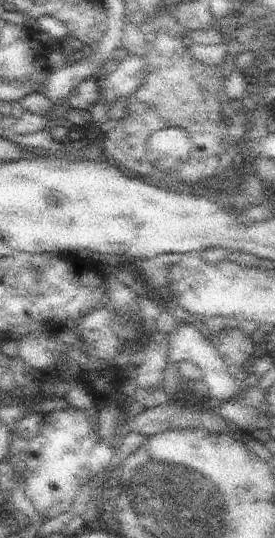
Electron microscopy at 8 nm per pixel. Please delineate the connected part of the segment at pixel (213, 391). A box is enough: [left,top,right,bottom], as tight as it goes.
[167,321,248,402]

